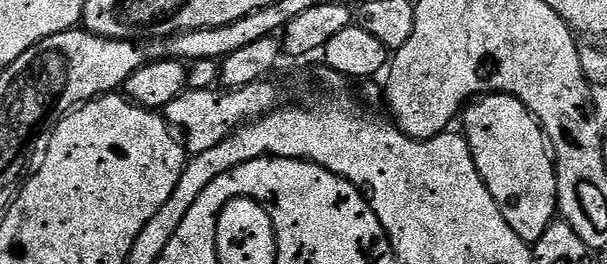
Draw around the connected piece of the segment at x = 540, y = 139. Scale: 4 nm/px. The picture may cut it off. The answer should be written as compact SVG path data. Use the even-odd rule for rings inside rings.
M494 93L481 96L473 100L463 110L462 122L464 121L463 132L468 139L468 146L474 159L474 167L482 175L490 195L494 195L494 203L498 203L498 211L514 232L518 239L529 243L535 243L546 235L546 231L557 220L558 210L556 208L556 167L550 146L545 138L540 122L532 116L532 112L526 108L517 97L507 93Z

